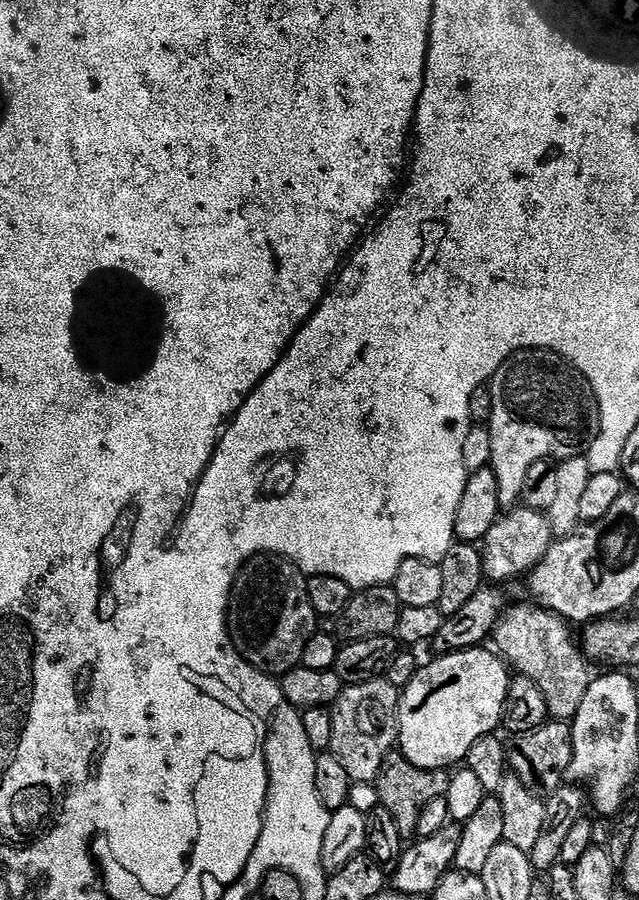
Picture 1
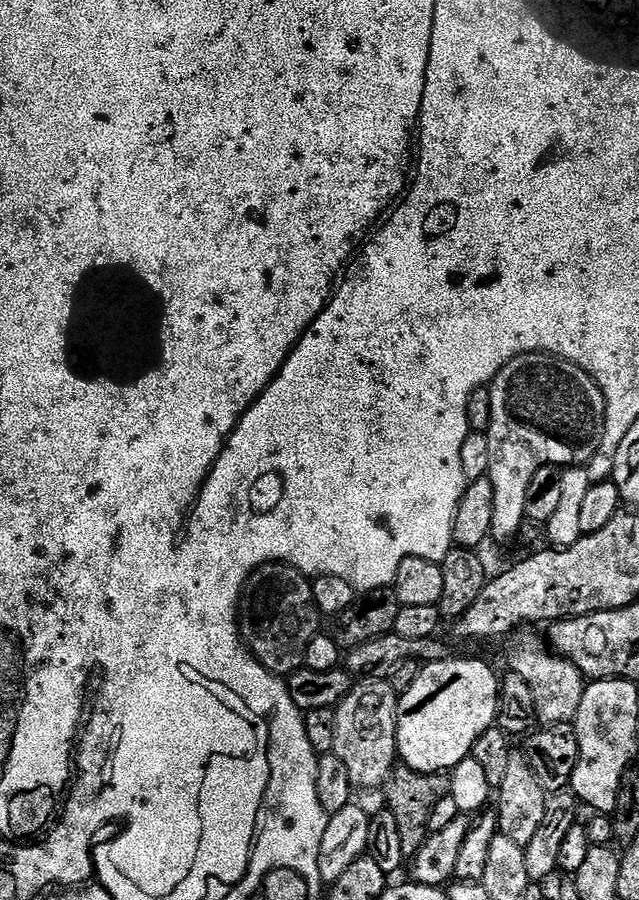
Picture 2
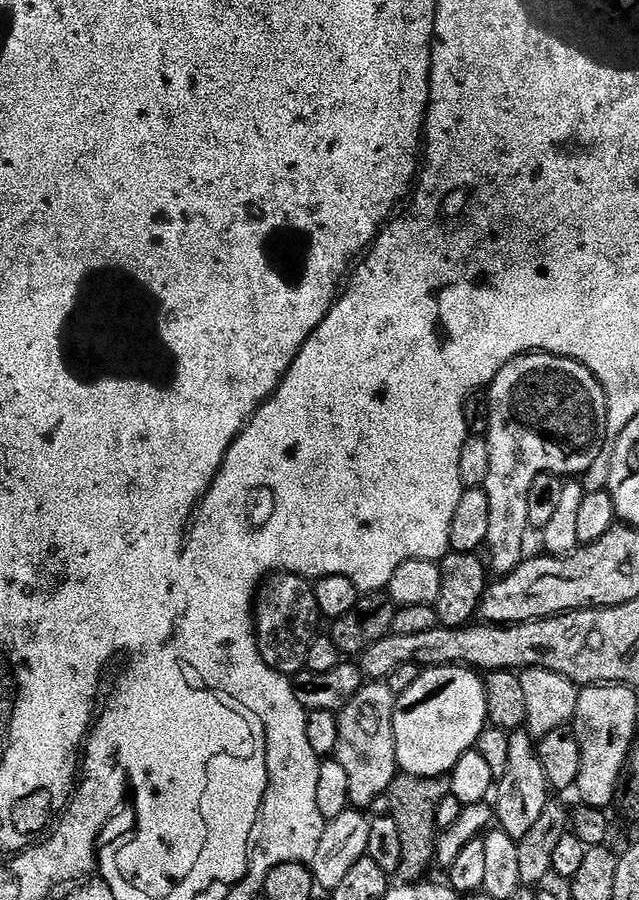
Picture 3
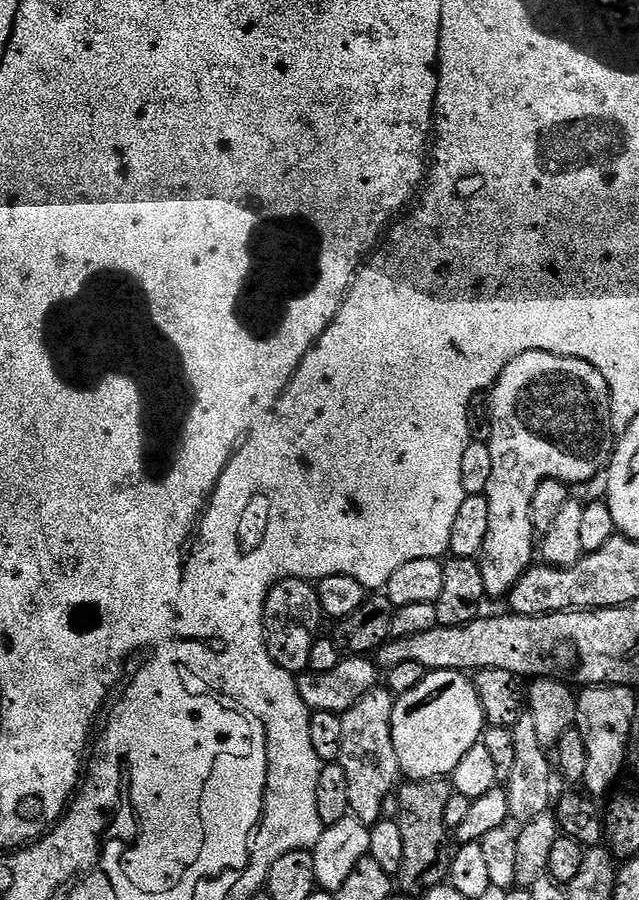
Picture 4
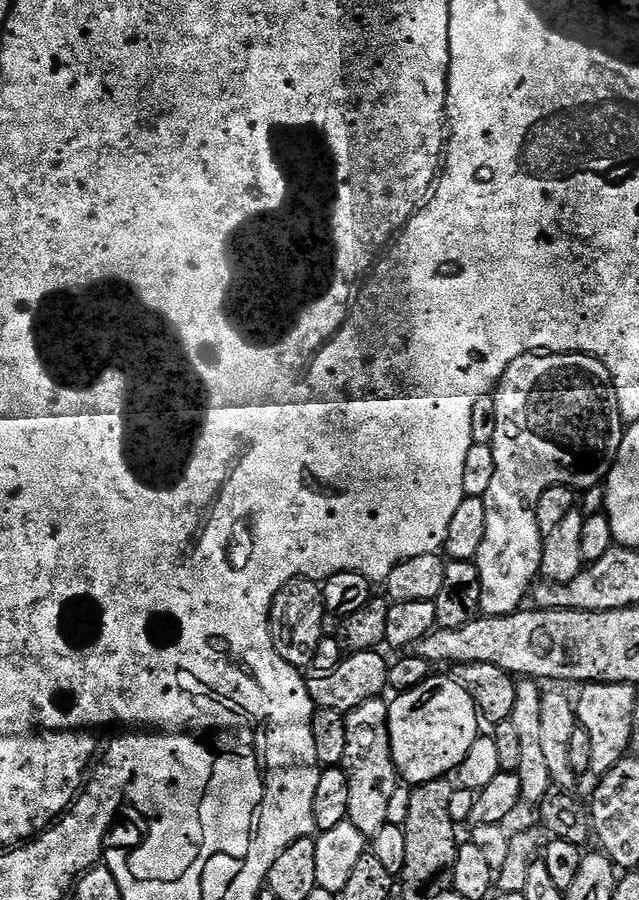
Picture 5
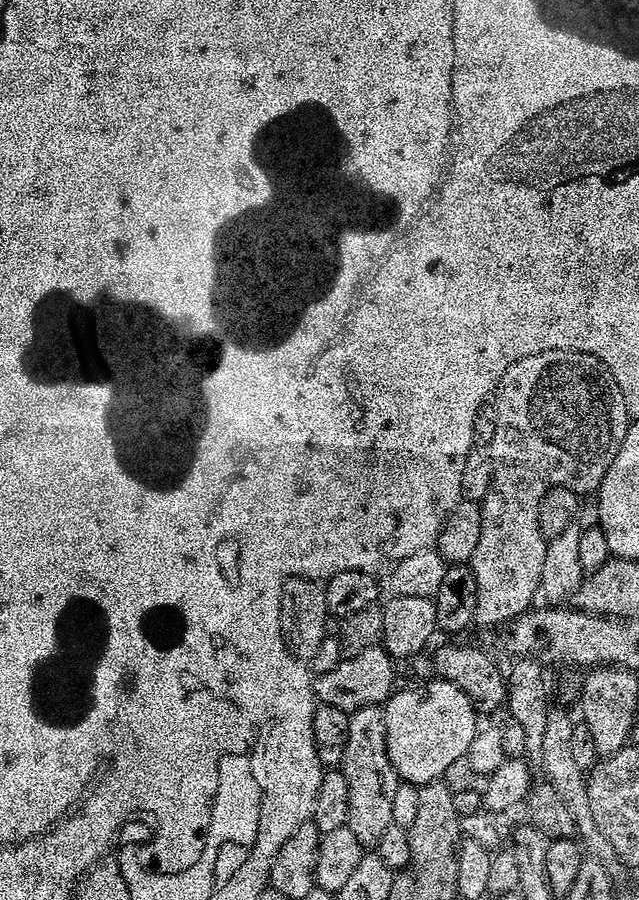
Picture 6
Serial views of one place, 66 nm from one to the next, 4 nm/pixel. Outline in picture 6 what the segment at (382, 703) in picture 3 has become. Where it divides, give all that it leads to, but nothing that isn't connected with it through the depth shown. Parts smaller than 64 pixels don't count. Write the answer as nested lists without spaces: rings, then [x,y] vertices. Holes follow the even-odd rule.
[[[383,707],[363,708],[351,713],[350,742],[346,748],[346,758],[342,765],[342,771],[346,782],[350,782],[350,818],[348,829],[358,838],[358,842],[365,849],[375,849],[386,834],[395,825],[394,808],[401,786],[401,779],[394,770],[394,762],[390,758],[388,749],[388,714]]]

